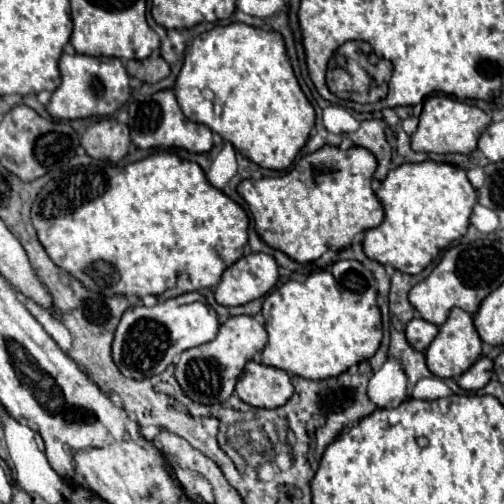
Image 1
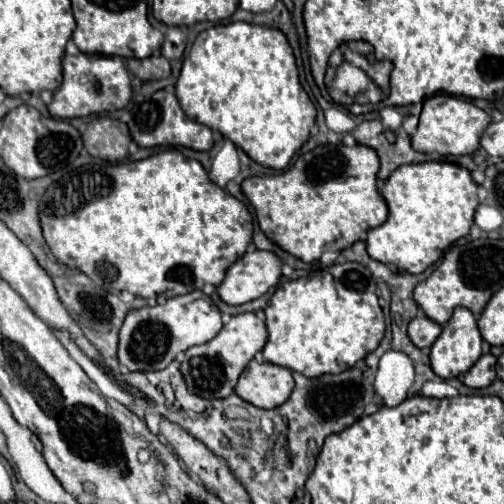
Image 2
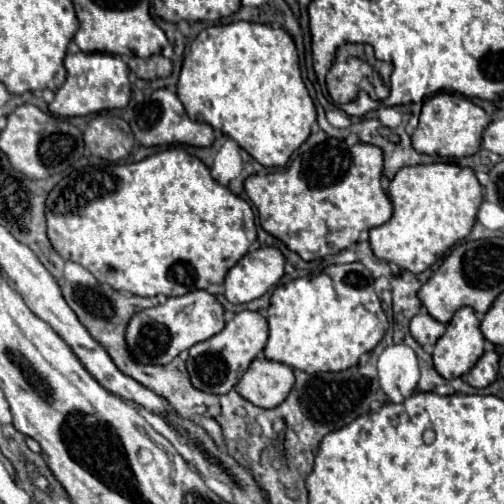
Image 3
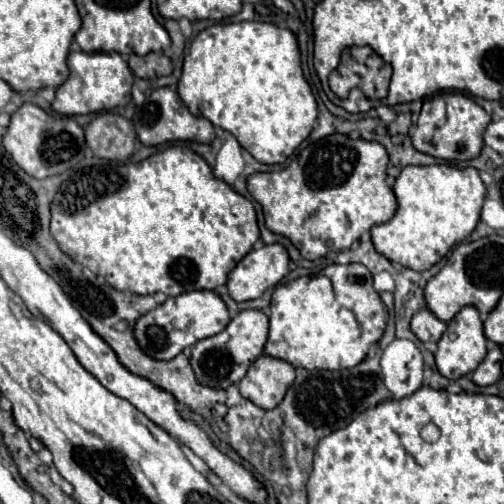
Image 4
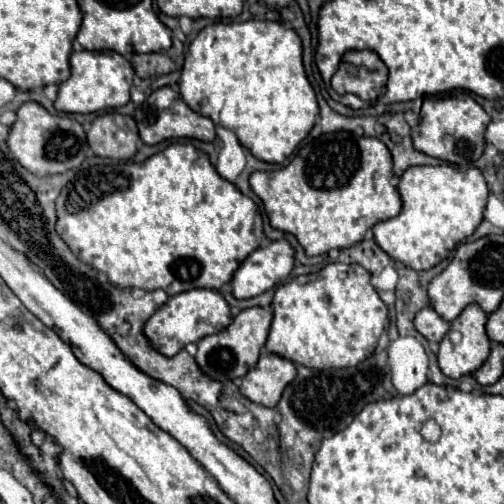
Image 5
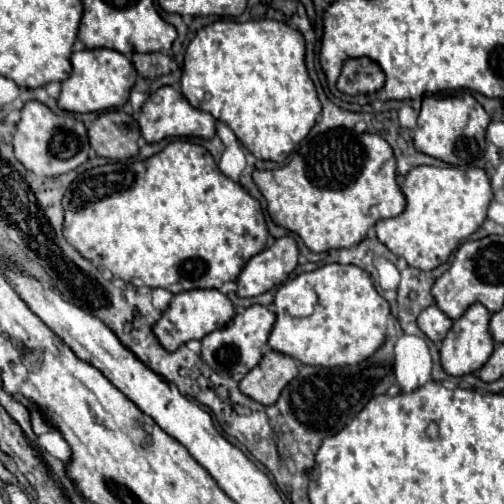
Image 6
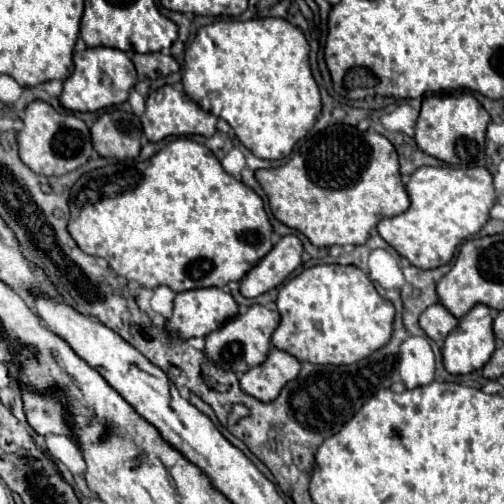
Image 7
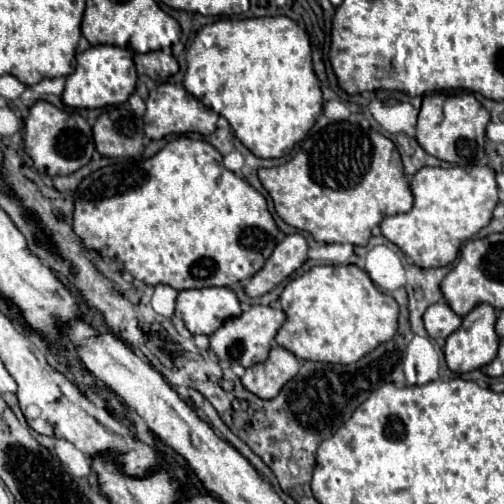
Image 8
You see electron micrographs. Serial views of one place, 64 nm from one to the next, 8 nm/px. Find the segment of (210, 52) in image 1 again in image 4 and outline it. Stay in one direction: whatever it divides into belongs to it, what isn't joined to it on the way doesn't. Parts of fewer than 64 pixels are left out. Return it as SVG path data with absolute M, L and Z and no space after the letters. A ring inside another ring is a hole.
M230 22L202 30L184 56L178 96L194 116L206 118L214 126L230 132L262 164L284 164L310 136L318 116L316 100L302 76L296 36L288 28L278 28L268 22Z

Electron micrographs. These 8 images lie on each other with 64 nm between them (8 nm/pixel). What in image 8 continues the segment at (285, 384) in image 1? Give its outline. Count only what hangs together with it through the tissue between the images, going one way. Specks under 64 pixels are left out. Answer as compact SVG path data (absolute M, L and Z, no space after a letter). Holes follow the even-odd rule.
M274 346L270 350L268 360L248 368L242 376L242 384L246 390L256 394L258 398L270 400L278 396L282 386L292 380L300 370L300 360L288 352L286 348Z

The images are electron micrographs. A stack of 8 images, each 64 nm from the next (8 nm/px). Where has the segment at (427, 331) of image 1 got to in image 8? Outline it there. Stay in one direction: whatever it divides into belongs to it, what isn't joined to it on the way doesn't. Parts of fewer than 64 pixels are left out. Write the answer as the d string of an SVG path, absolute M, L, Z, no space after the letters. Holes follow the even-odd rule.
M444 300L432 304L424 314L424 326L426 326L430 338L434 338L438 342L446 340L460 324L462 324L462 318L456 316Z

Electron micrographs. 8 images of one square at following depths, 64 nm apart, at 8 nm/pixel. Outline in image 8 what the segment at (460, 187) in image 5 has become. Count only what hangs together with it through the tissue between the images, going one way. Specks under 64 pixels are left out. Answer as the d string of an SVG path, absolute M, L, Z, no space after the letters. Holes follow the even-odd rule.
M426 166L414 174L410 188L414 194L412 210L406 214L386 216L380 222L380 230L420 268L450 264L458 256L460 246L488 226L498 204L494 170L488 166Z

